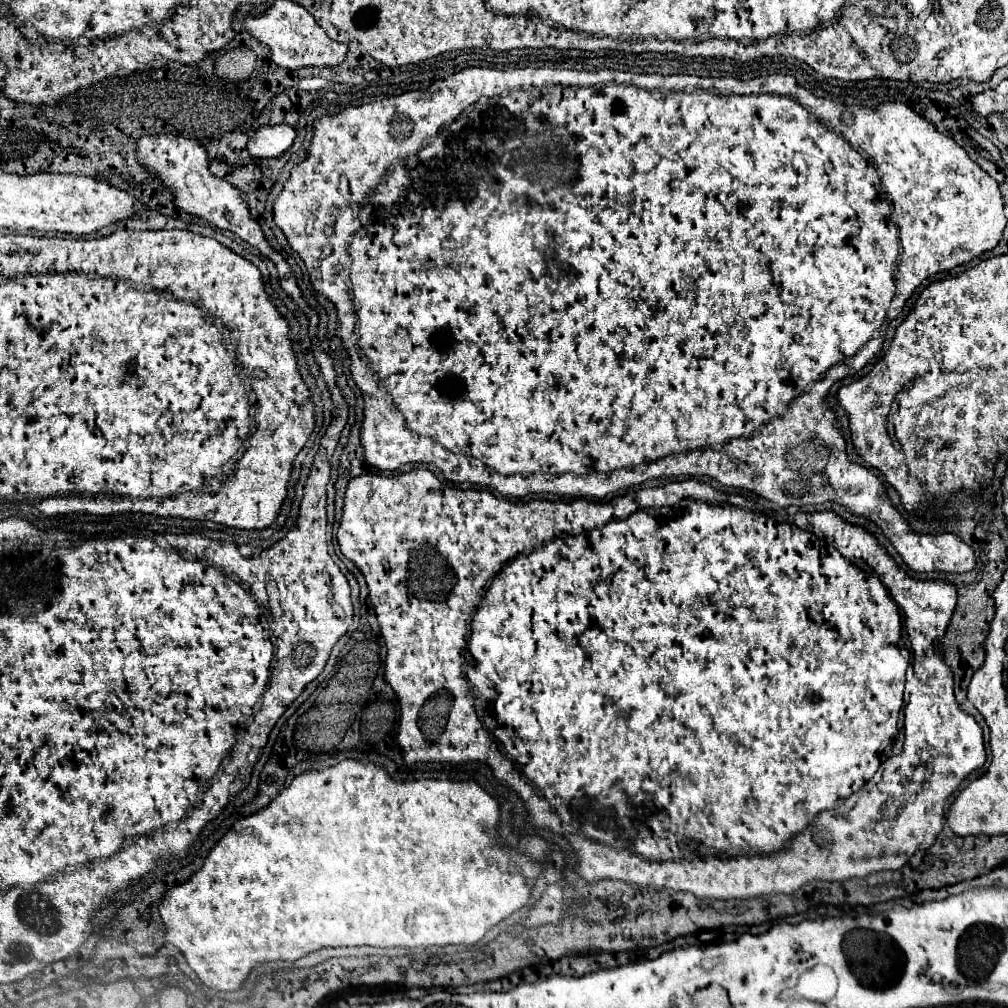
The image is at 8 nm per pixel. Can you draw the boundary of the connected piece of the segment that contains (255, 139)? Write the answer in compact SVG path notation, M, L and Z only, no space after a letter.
M287 124L261 126L247 142L247 150L255 158L281 156L295 140L295 130Z

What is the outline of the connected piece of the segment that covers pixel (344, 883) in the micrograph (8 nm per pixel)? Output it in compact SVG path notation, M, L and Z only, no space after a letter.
M343 760L321 772L305 772L297 776L289 788L263 810L241 818L209 852L205 866L193 874L183 886L171 888L161 906L161 918L165 924L165 938L177 946L201 982L213 990L239 990L251 968L257 962L269 960L297 960L309 952L327 946L447 946L447 944L477 944L485 932L507 918L511 912L523 908L529 900L529 892L541 866L521 854L507 854L495 848L495 824L499 820L499 804L475 782L449 782L449 780L417 780L417 782L393 782L381 766L371 762Z

